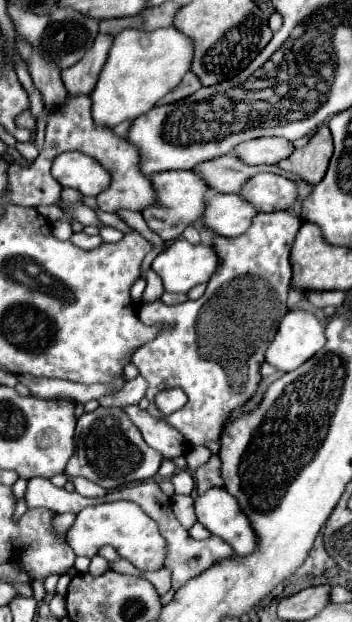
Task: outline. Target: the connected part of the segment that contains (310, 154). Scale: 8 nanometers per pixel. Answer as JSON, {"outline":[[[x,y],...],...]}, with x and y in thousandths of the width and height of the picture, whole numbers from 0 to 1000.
{"outline":[[[915,201],[869,236],[835,243],[818,256],[795,259],[790,268],[807,275],[835,275],[858,281],[875,294],[898,297],[920,285],[938,252],[943,252],[943,217],[938,207]]]}

